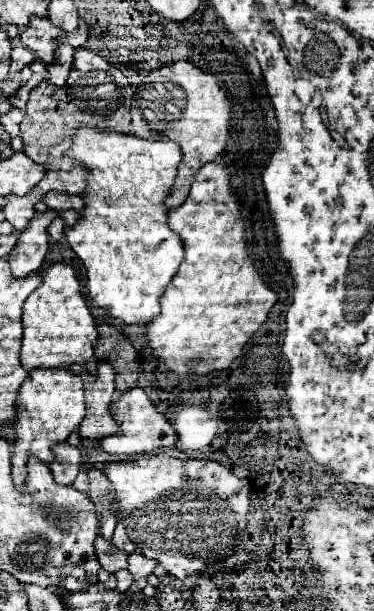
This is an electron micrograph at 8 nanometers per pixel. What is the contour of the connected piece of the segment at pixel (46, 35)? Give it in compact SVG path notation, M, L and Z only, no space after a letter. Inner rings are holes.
M31 17L25 31L19 35L21 43L35 53L37 59L43 63L53 63L55 53L55 37L59 37L61 29L57 29L49 19L45 17Z

